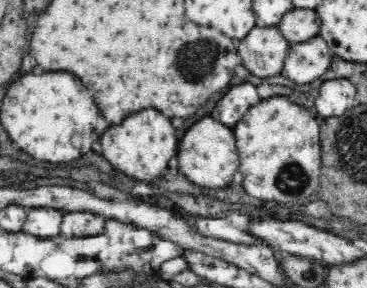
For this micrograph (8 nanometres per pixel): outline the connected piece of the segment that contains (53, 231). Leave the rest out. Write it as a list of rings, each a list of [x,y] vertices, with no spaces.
[[[31,207],[21,230],[39,239],[51,239],[59,235],[64,211],[51,207]]]

